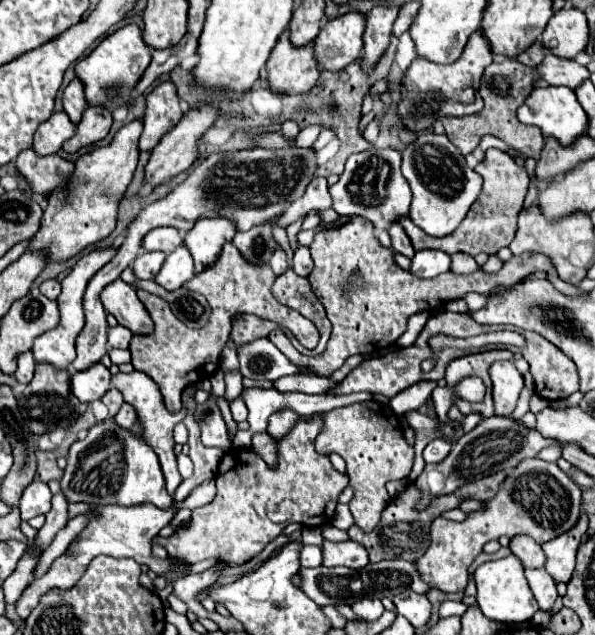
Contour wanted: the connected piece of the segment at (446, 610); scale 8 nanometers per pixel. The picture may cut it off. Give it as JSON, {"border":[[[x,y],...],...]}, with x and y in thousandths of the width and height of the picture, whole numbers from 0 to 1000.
{"border":[[[750,945],[738,957],[738,972],[751,973],[760,969],[776,970],[783,961],[785,954],[780,950]]]}

